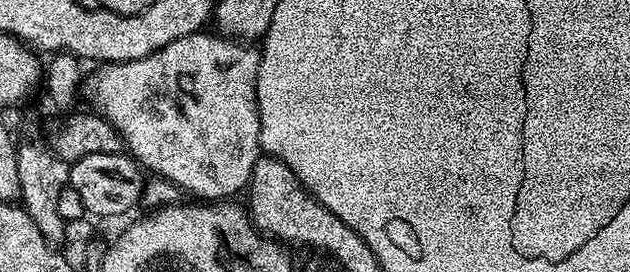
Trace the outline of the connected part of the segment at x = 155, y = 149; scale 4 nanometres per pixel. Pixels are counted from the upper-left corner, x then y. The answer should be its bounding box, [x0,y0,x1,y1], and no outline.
[82,33,262,200]

